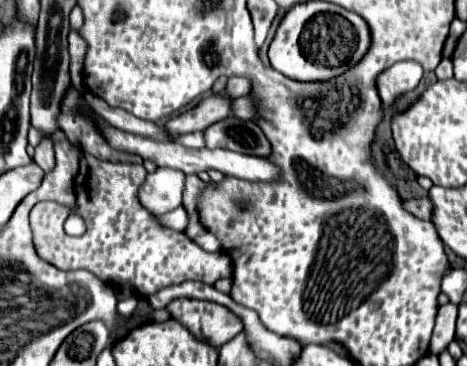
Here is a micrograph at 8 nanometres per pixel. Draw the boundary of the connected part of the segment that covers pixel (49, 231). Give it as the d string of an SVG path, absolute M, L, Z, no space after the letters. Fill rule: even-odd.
M90 152L80 154L79 171L74 182L76 204L64 206L58 202L38 202L30 212L30 224L34 232L34 246L46 262L60 270L88 270L110 286L130 284L137 294L148 297L160 290L164 284L180 284L184 280L198 280L213 285L220 278L232 278L232 260L224 252L208 254L184 232L166 228L158 218L146 210L138 200L138 188L146 180L146 168L142 164L112 164L98 160ZM70 214L84 218L86 232L82 236L68 236L64 222Z

